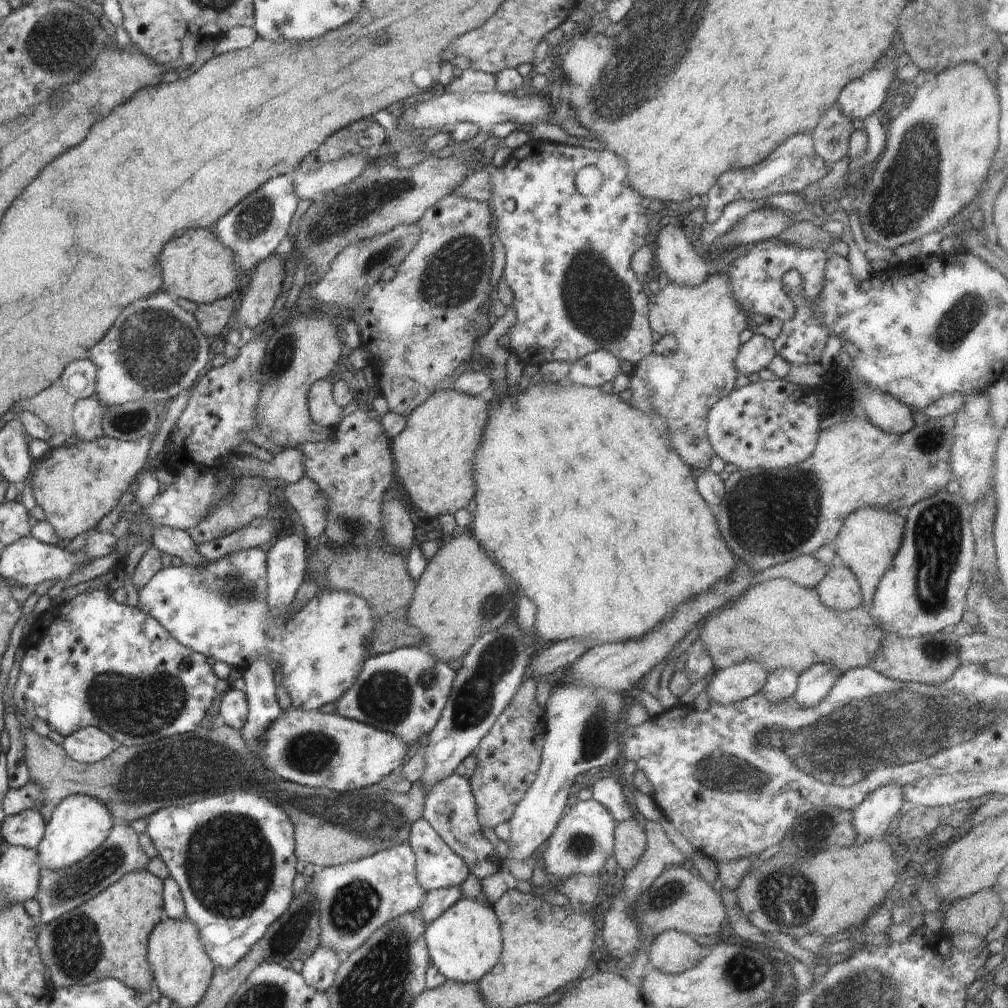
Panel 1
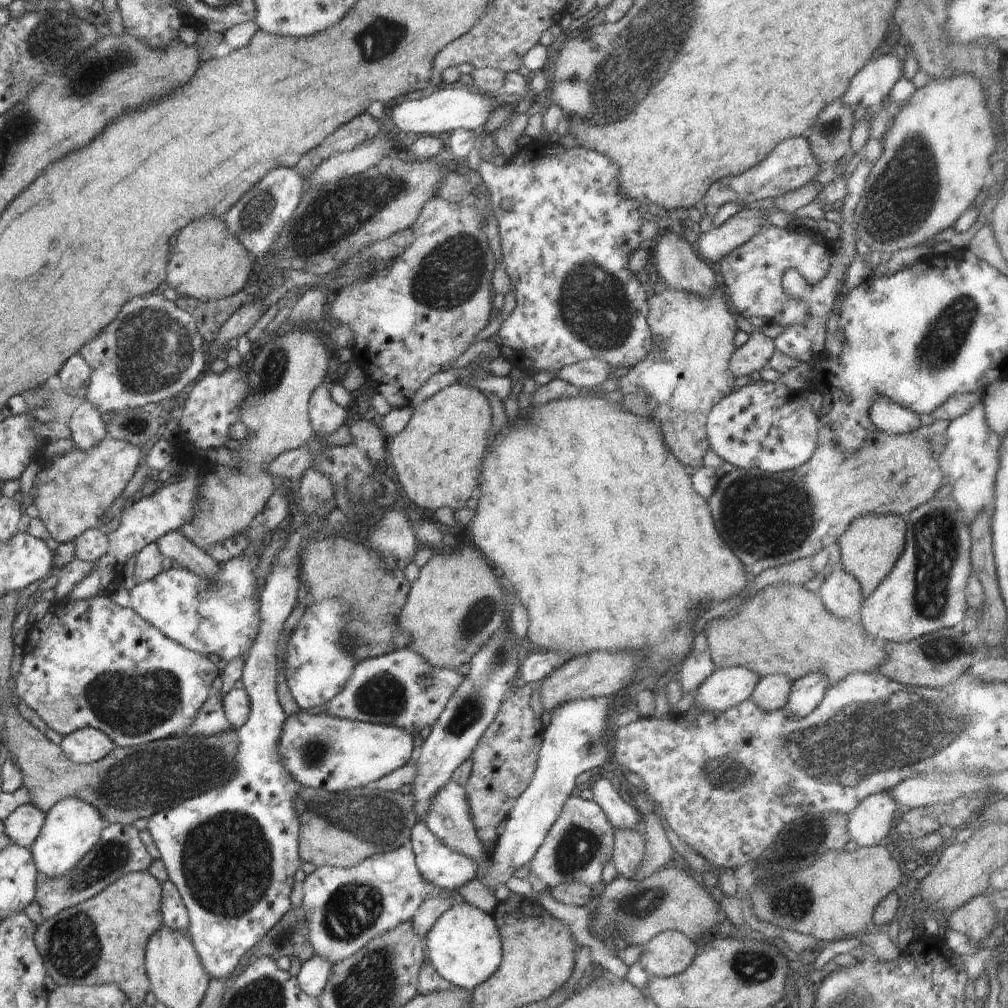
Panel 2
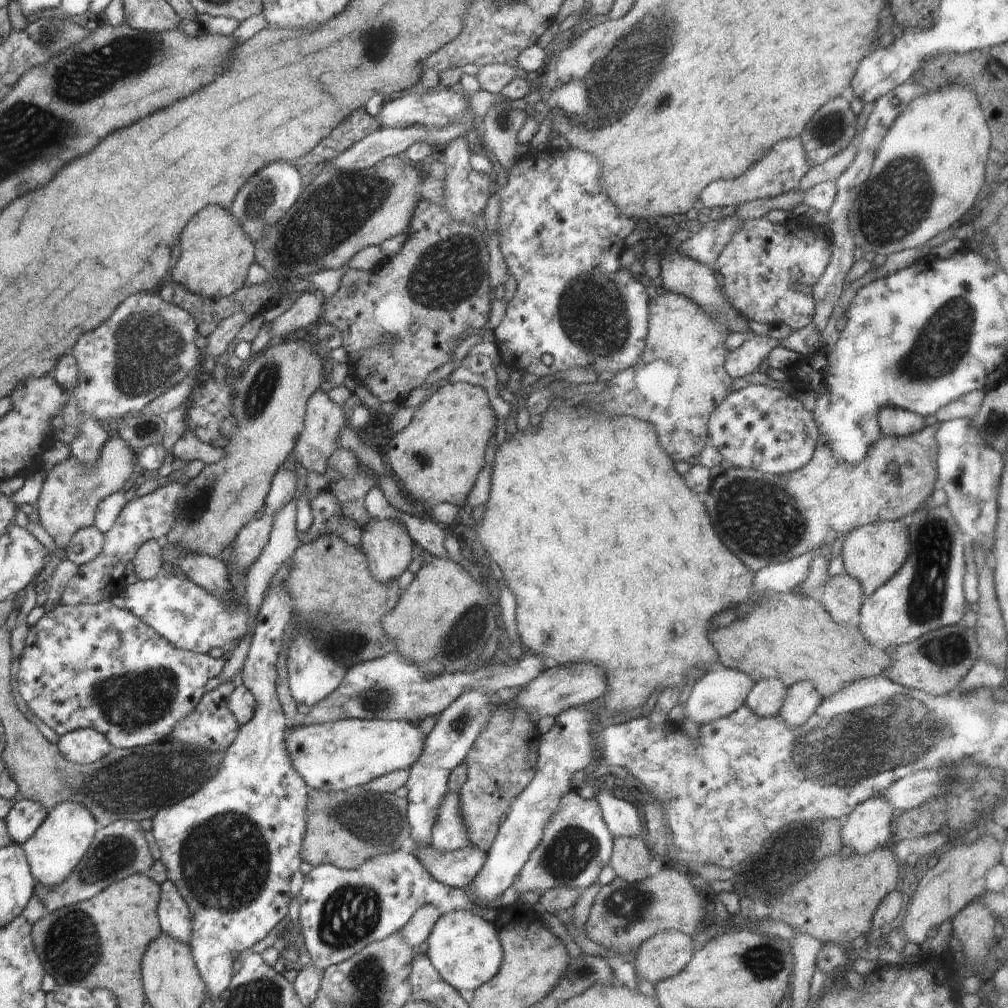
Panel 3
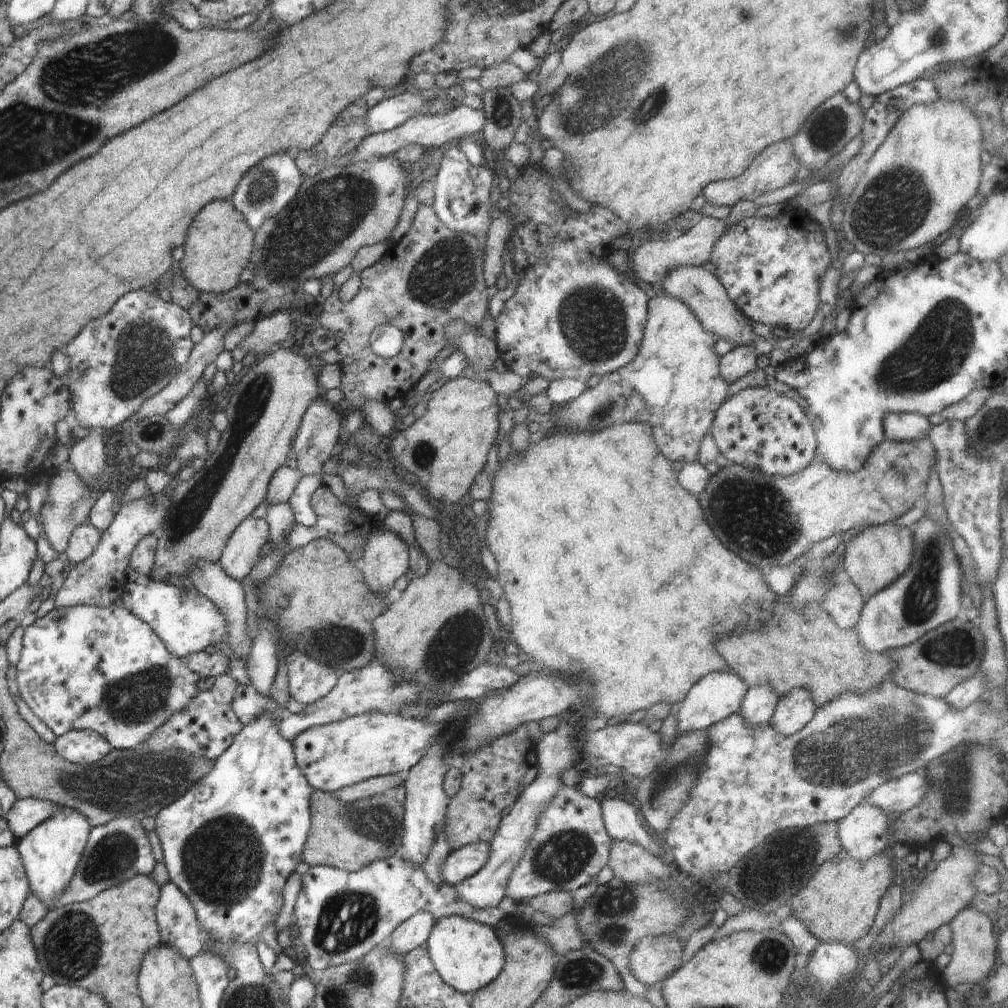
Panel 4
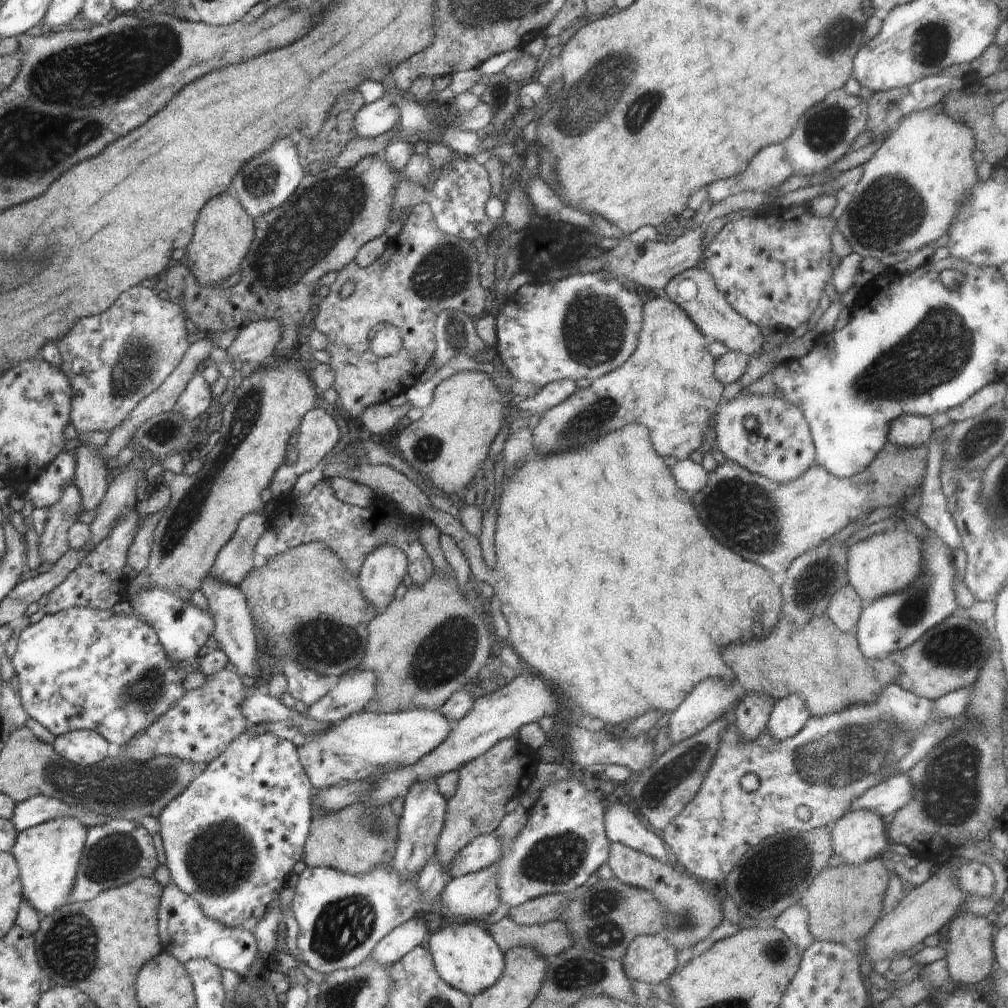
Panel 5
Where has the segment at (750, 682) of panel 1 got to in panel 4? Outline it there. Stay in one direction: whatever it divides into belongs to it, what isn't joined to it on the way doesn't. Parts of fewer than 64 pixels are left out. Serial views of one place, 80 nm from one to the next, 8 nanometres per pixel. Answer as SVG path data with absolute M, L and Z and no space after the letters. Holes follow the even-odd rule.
M725 669L703 676L683 698L678 714L678 734L688 731L706 731L713 724L741 710L744 695L749 686L732 670Z

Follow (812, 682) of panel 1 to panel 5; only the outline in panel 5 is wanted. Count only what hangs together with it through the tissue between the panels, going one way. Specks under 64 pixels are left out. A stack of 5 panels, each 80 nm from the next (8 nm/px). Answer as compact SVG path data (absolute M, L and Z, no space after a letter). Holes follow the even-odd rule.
M790 695L775 702L766 732L776 740L784 740L800 732L812 717L808 705L800 695Z

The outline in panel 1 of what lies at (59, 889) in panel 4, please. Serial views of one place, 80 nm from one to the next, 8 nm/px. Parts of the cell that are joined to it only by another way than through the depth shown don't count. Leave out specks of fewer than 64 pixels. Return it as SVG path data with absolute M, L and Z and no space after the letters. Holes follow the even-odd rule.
M71 795L64 800L52 812L50 821L45 824L44 838L36 848L39 853L39 858L45 863L45 868L48 869L66 869L72 864L82 861L87 855L97 851L99 847L109 838L112 829L111 810L100 800L87 795Z

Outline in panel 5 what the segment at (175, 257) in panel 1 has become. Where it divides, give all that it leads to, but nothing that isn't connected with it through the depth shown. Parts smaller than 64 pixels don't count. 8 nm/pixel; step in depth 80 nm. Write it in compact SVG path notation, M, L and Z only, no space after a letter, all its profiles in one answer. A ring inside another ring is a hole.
M231 190L229 193L216 195L201 208L184 261L191 264L192 274L202 286L222 283L239 271L254 239L255 224Z

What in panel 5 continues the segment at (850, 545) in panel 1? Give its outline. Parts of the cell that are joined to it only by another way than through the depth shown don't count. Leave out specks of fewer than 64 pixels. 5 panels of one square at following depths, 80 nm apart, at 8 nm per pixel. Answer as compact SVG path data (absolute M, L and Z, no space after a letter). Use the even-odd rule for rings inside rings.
M906 527L892 528L872 536L867 536L863 541L853 544L847 552L847 582L856 589L856 594L864 604L876 600L882 595L899 591L910 584L921 569L921 540L913 535Z

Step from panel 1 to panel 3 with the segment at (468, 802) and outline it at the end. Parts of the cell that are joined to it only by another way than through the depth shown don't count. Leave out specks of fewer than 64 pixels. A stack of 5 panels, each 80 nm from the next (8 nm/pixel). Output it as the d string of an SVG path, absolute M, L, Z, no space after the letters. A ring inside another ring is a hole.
M448 791L438 807L430 844L440 852L474 846L467 833L461 813L461 800L456 791Z

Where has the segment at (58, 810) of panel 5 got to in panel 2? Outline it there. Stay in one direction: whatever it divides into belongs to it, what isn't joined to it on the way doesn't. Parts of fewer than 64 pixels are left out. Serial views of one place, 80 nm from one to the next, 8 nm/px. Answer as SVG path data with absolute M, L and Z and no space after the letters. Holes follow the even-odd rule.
M30 803L19 806L3 820L5 833L12 843L31 848L45 822L45 814Z

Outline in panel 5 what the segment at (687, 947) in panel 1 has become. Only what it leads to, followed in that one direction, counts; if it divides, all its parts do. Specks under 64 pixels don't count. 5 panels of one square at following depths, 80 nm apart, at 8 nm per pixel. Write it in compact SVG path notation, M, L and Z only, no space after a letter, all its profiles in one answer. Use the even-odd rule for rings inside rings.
M664 935L637 936L627 946L621 963L631 981L642 981L656 987L679 969L677 953L677 948L669 943Z

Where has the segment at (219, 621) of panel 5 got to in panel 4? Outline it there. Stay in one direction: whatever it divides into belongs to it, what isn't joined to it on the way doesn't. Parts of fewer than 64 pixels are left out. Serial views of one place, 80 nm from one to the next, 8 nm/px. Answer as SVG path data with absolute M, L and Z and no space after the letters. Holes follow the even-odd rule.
M202 561L189 568L187 575L194 583L196 590L209 598L226 617L228 623L229 635L226 640L230 646L232 657L236 657L239 664L245 664L249 650L251 649L251 640L246 634L247 606L245 603L245 592L241 582L223 571L218 561Z

